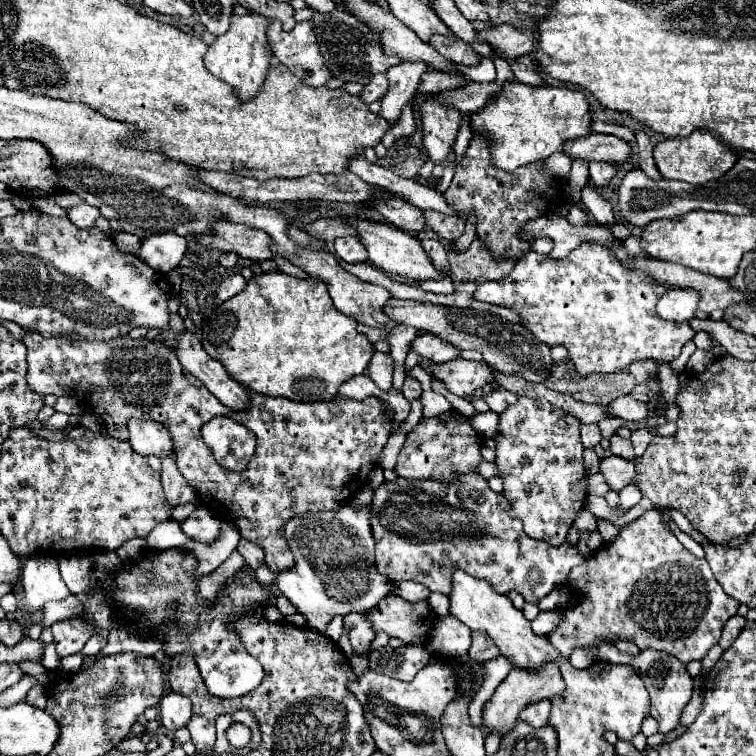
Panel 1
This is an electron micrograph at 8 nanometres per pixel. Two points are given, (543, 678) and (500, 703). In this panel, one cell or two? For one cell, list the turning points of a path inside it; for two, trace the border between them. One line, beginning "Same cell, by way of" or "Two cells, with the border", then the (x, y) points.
Same cell, by way of (520, 691)

